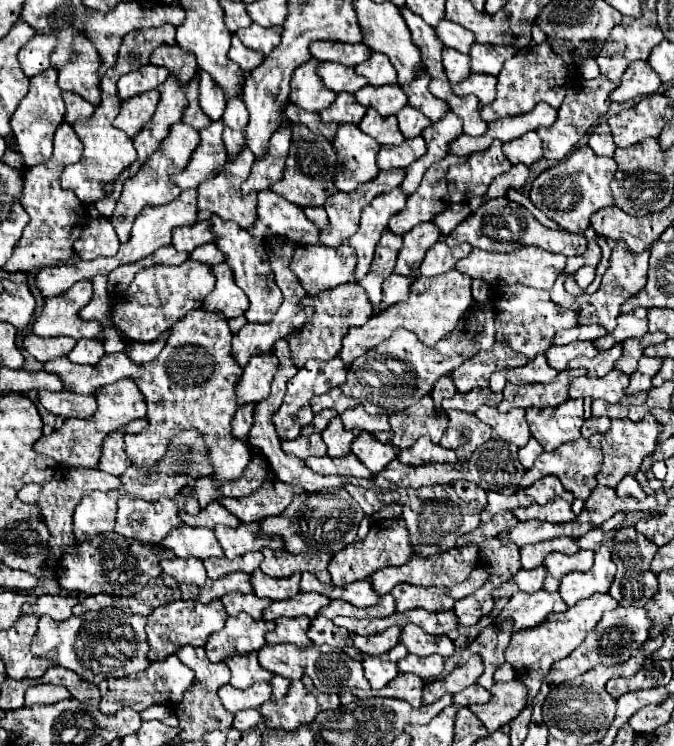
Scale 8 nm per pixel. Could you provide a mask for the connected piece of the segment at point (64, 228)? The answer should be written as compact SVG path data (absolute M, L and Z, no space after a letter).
M62 122L62 126L54 136L52 158L44 164L38 164L26 170L20 204L30 214L30 222L22 232L22 240L18 242L18 248L14 248L14 256L4 264L8 272L40 270L46 266L56 266L58 262L68 262L72 258L74 254L72 246L86 224L86 208L78 204L78 198L74 196L74 192L62 190L60 174L68 164L74 164L80 158L82 158L82 142L78 140L70 124Z

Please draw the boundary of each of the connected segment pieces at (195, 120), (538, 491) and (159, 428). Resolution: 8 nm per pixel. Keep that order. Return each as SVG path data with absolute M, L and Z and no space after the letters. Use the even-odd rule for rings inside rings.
M194 78L188 86L186 86L186 98L188 98L188 106L184 110L184 116L182 116L182 122L196 128L196 130L202 130L202 128L208 128L212 124L212 120L202 112L202 108L198 108L198 78Z
M544 476L542 480L538 480L538 482L534 482L532 486L528 486L524 492L526 492L528 496L532 496L538 504L546 504L546 502L550 502L554 496L560 496L560 498L564 498L564 500L570 502L570 504L574 502L574 496L564 490L564 486L560 484L560 480L558 480L556 476Z
M192 312L172 326L172 334L162 348L160 356L148 364L132 362L124 352L106 354L98 364L74 364L66 356L50 360L44 364L44 370L50 370L62 378L66 390L76 394L94 394L98 388L132 378L142 394L146 396L150 420L148 430L140 434L126 434L126 454L136 468L154 468L164 458L170 440L182 430L196 430L202 434L206 444L206 458L212 466L212 478L216 482L238 480L248 462L250 448L240 440L230 436L230 420L236 412L234 404L234 384L242 376L242 368L234 364L230 356L232 332L224 316L208 312Z

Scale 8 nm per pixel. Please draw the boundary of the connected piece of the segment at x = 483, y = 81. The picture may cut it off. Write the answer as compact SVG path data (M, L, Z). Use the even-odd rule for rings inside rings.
M470 74L462 82L454 84L452 90L458 96L474 94L484 106L484 104L490 104L494 100L494 96L496 96L496 78L494 76L486 76L486 74Z

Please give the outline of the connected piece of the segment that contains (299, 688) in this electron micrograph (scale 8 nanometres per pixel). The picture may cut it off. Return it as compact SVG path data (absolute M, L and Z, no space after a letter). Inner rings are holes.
M294 680L286 692L286 696L278 702L266 702L260 706L262 726L266 730L282 728L282 730L294 730L298 726L306 726L314 722L318 712L334 710L340 706L340 698L326 696L322 692L308 692L300 680Z

